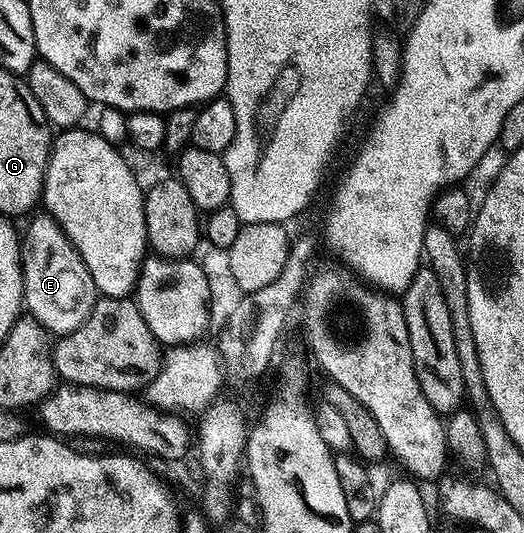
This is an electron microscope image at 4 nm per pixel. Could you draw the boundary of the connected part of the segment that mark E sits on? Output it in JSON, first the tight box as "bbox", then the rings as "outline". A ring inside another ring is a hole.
{"bbox":[20,215,98,335],"outline":[[[47,215],[33,216],[25,229],[22,229],[20,260],[24,275],[23,308],[49,334],[63,335],[70,331],[78,331],[86,323],[90,311],[94,311],[98,300],[96,284],[82,263],[82,255],[66,239],[62,227]]]}

